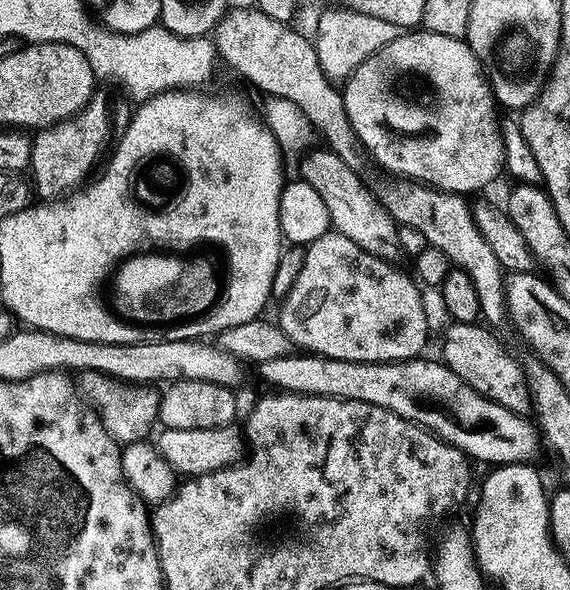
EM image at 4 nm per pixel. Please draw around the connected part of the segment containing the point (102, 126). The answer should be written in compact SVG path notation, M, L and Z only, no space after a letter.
M101 94L93 95L82 111L61 124L52 124L32 136L30 184L41 201L53 202L73 195L89 179L108 144L112 124L108 121L108 100Z

